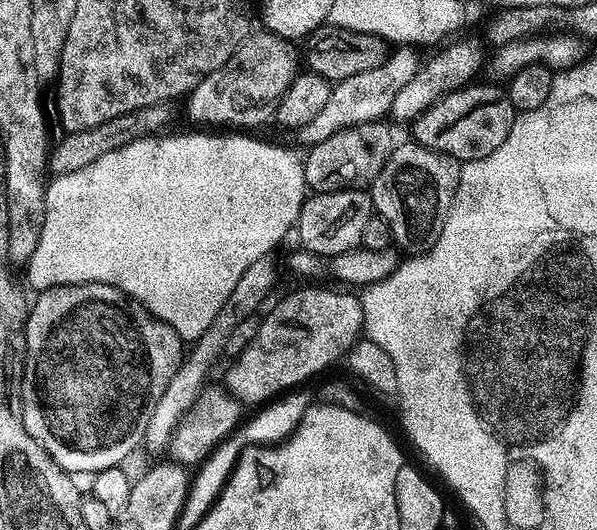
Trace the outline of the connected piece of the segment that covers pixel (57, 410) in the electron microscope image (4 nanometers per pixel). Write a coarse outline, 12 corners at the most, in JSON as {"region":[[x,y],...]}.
{"region":[[111,285],[32,300],[27,433],[67,472],[122,466],[181,364]]}

